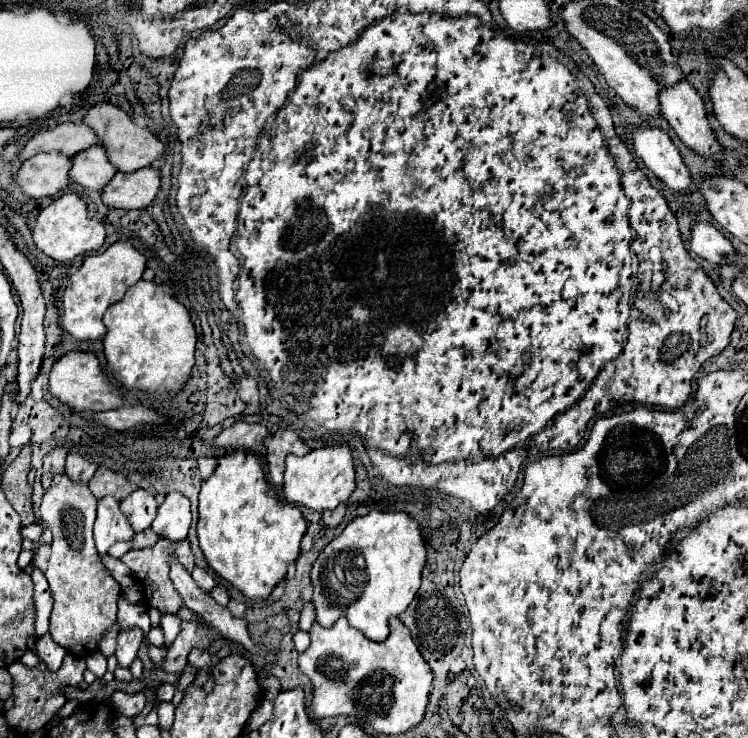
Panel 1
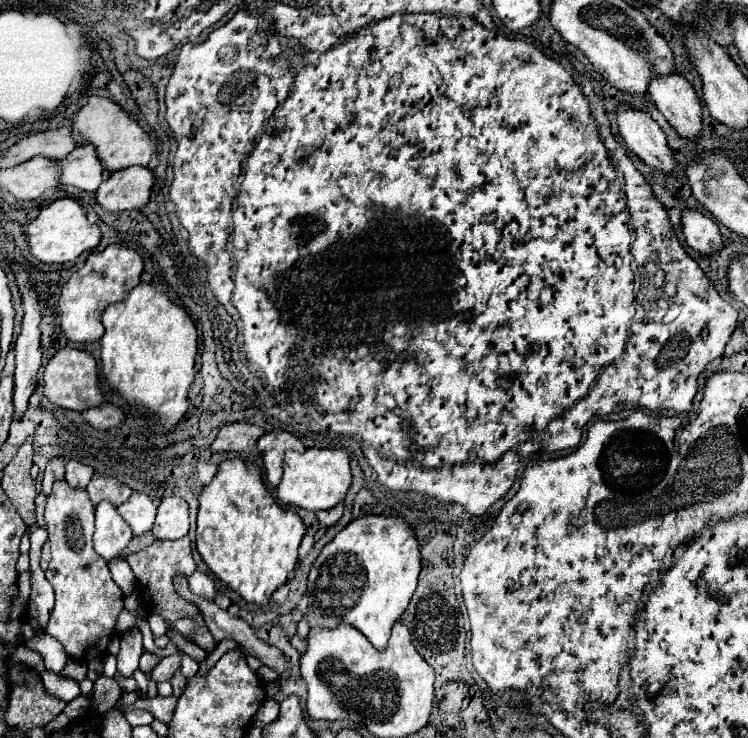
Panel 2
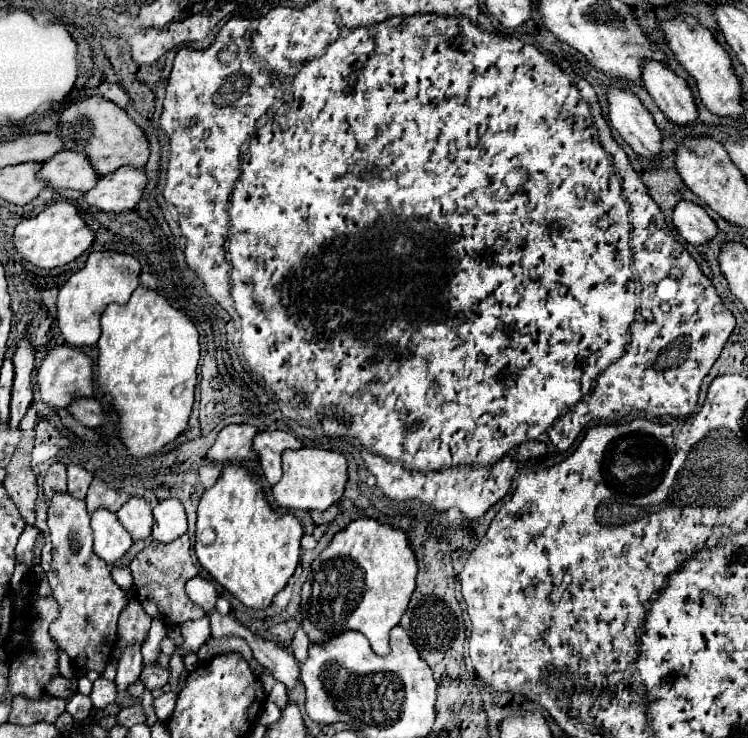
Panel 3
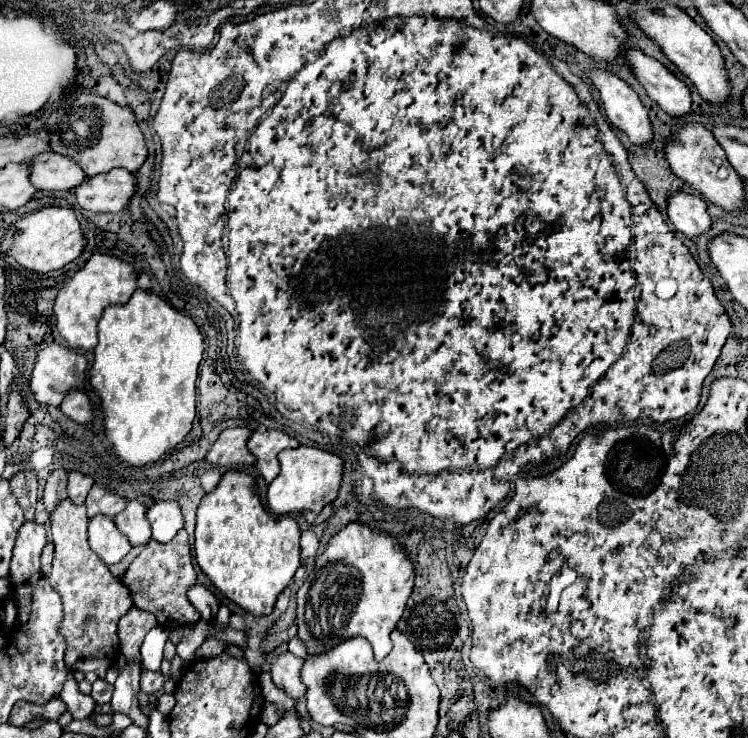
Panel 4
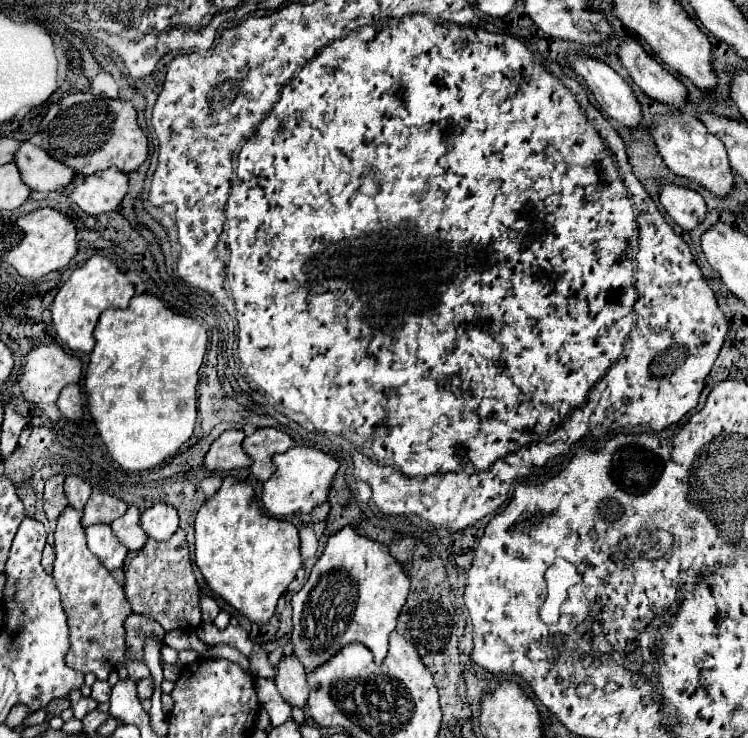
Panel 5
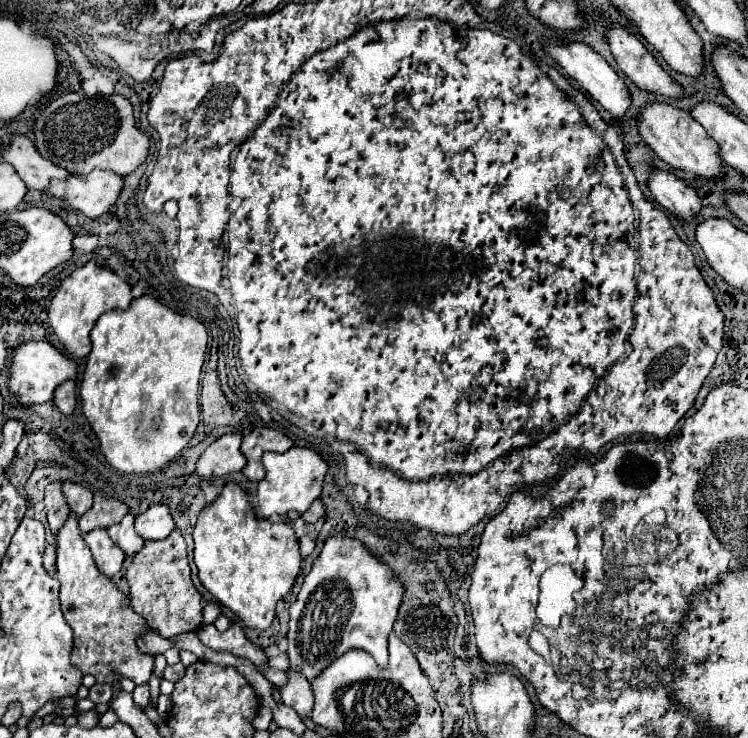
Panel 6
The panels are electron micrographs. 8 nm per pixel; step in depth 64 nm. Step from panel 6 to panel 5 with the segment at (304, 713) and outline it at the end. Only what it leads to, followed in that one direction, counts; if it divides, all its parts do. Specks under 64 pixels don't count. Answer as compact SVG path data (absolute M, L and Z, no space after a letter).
M288 656L280 660L276 668L278 668L276 686L278 686L280 696L290 706L306 710L308 708L308 682L306 682L304 666L294 656Z

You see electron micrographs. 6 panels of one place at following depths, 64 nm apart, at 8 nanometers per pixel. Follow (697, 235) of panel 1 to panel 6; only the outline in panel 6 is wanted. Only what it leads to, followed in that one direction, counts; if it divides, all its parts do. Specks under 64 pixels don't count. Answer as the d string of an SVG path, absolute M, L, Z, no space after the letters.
M652 168L648 188L662 208L680 216L682 220L690 220L690 216L694 216L702 206L698 194L668 170Z

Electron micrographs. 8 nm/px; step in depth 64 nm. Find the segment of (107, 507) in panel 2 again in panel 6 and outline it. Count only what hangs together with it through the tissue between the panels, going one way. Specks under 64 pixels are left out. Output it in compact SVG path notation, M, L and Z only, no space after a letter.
M96 530L96 532L90 532L88 536L84 536L84 542L88 544L92 556L94 556L94 562L96 562L96 568L112 578L120 568L122 568L122 562L124 562L124 552L120 548L116 548L108 536L106 530Z

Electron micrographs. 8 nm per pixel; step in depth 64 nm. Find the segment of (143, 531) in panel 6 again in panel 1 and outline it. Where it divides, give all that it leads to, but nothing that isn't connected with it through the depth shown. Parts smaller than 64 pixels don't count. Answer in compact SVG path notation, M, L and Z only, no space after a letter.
M178 492L166 496L158 508L158 516L152 522L152 530L168 540L184 540L192 522L190 500Z

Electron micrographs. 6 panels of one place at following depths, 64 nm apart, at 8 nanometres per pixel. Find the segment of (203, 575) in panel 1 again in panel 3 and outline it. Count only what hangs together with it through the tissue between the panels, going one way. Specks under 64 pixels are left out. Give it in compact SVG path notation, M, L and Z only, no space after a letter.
M194 576L192 580L188 580L188 584L186 584L186 594L188 594L188 598L190 598L196 606L200 606L200 608L206 612L206 616L216 608L218 592L216 592L216 588L214 588L212 582L208 582L208 580L200 578L200 576Z

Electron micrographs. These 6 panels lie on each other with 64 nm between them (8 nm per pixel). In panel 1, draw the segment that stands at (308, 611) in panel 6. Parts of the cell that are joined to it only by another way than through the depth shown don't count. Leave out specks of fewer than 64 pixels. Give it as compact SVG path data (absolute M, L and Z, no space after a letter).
M374 510L366 516L354 518L340 536L336 536L316 558L310 580L314 586L312 604L316 608L316 622L320 626L332 626L340 616L348 616L348 622L374 642L384 642L390 632L390 618L400 616L412 602L420 588L420 574L426 562L426 548L416 520L404 512L380 512Z

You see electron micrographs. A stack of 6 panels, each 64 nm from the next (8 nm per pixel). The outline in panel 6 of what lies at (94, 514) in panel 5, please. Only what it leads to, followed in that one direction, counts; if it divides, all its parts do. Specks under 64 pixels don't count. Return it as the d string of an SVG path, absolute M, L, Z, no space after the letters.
M100 494L94 496L94 506L78 518L78 528L82 534L88 534L96 528L110 528L118 524L128 514L128 506L114 498L102 498Z

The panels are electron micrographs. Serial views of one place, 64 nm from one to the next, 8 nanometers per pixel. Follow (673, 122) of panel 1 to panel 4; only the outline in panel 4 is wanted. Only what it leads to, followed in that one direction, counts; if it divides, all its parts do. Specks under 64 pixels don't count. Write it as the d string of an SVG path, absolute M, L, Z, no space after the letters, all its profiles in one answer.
M630 48L626 52L626 60L632 68L636 80L644 86L646 94L668 114L684 116L690 112L690 90L688 86L676 78L664 64L646 56L640 48Z

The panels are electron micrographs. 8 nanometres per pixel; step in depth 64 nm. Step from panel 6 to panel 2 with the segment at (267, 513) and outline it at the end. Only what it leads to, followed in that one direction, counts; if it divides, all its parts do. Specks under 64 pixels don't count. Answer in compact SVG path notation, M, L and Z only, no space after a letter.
M308 448L302 454L288 450L284 456L284 476L276 486L276 498L282 504L304 508L304 510L330 510L344 500L352 482L350 458L344 450L328 448Z

